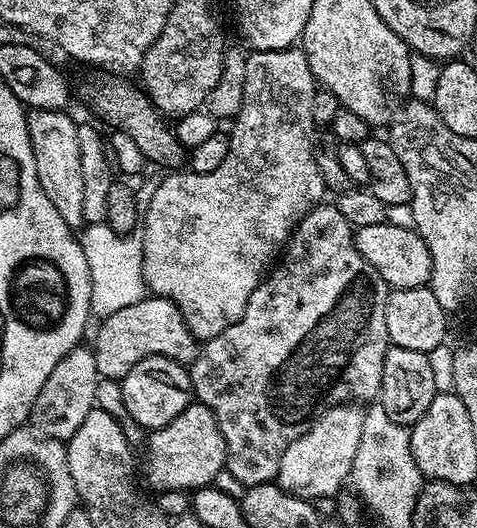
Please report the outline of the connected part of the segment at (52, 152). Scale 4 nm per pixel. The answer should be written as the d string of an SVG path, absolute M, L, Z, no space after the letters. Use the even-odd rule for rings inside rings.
M35 108L27 115L28 138L32 142L32 154L36 158L36 178L40 178L40 190L48 194L48 202L56 206L60 218L69 228L81 229L86 224L84 218L84 174L80 174L80 138L78 137L79 125L68 114L69 111Z

